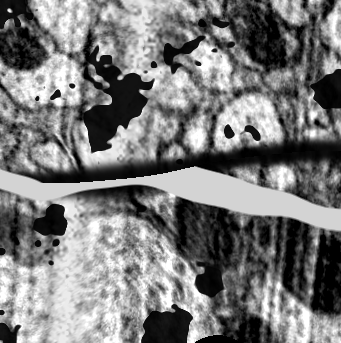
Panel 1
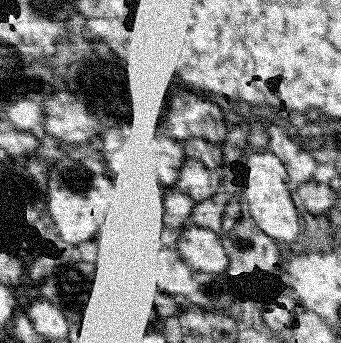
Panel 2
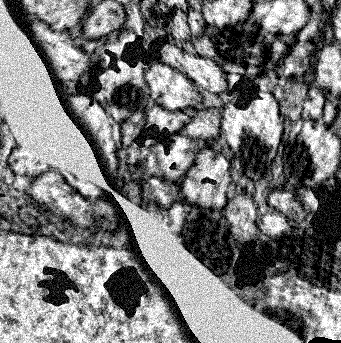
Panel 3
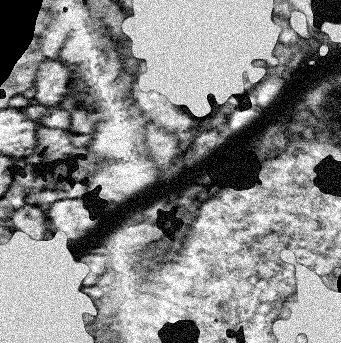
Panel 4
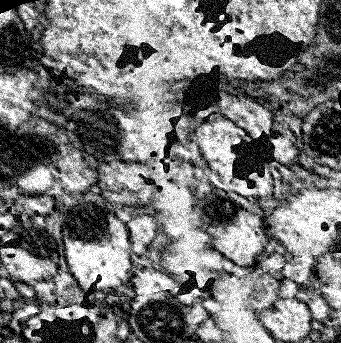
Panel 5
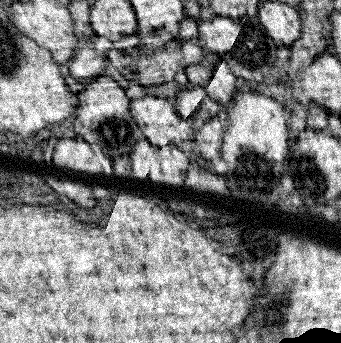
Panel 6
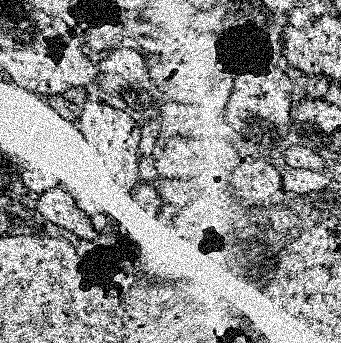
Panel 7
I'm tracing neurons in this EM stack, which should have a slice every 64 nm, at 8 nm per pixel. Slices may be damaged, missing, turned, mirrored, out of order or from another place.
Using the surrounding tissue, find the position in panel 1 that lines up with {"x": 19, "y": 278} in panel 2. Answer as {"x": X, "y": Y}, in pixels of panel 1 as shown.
{"x": 319, "y": 56}

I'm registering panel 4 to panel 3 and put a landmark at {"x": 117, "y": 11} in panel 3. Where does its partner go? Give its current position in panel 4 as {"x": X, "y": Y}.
{"x": 29, "y": 213}

